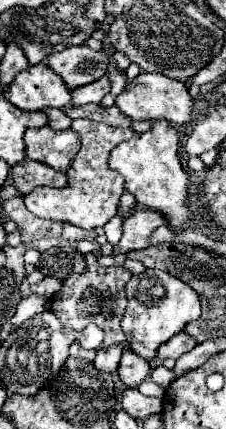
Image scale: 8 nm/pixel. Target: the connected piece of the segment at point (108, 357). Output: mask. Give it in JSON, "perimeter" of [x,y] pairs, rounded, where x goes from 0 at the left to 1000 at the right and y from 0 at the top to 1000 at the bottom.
{"perimeter":[[[527,802],[473,811],[473,816],[438,816],[420,830],[420,858],[438,858],[447,867],[509,867],[535,839],[553,811],[527,811]]]}

